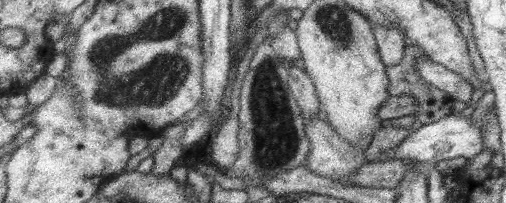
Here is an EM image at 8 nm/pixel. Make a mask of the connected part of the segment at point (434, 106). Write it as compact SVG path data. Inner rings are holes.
M405 46L402 59L396 65L385 66L386 93L390 97L411 95L417 103L411 115L426 125L450 115L453 98L433 85L427 84L417 74L413 65L417 61L427 59L423 51L417 47Z

